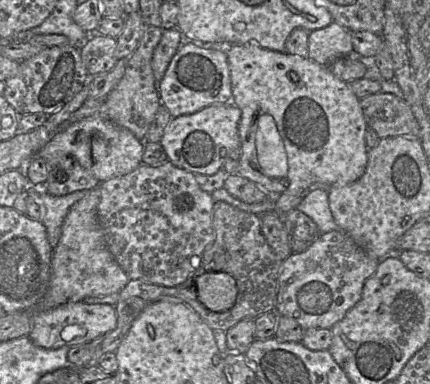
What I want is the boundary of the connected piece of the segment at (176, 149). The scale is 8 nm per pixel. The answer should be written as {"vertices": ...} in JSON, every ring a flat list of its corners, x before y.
{"vertices":[[231,101,172,118,160,141,168,161,192,173,205,175,217,173,223,169,223,164,231,152,240,147,238,134,240,116,240,109]]}

